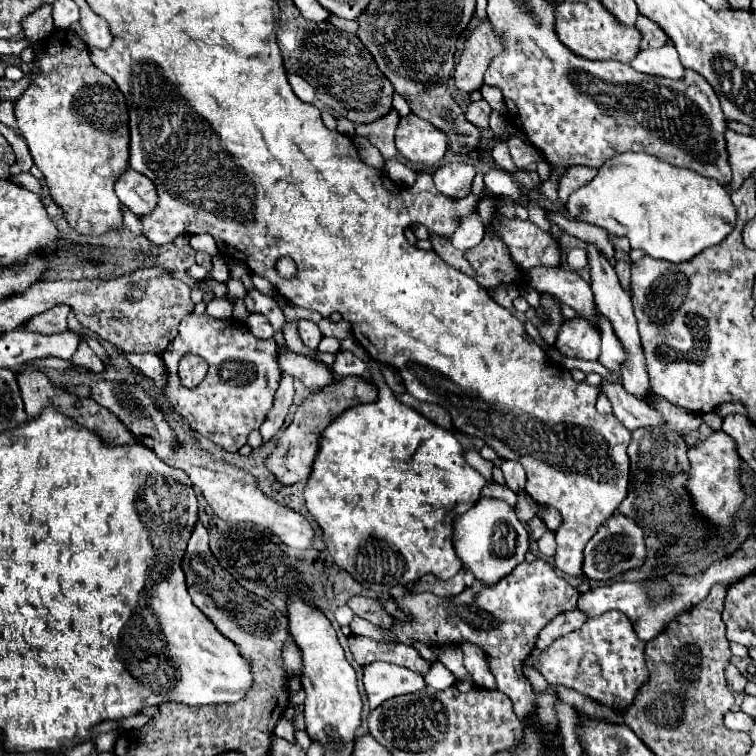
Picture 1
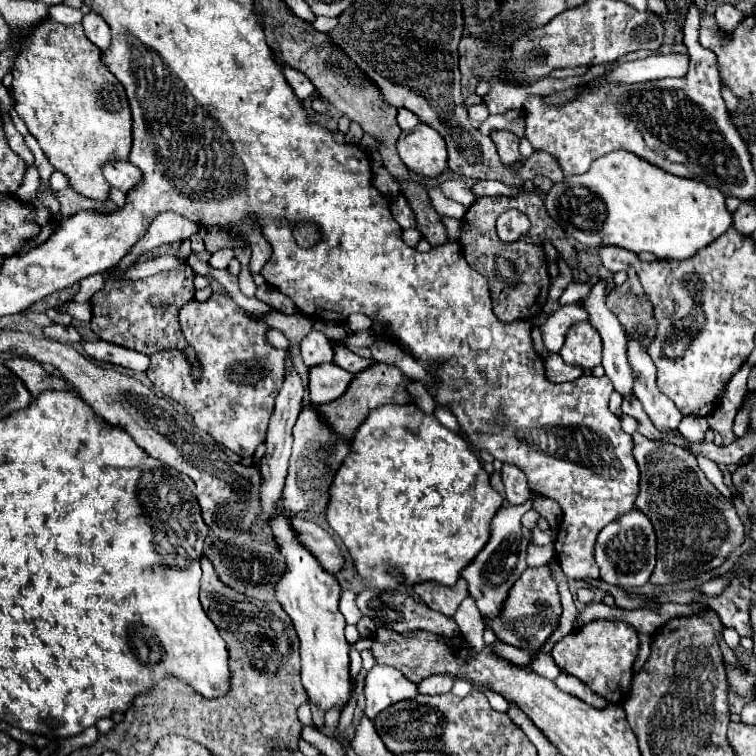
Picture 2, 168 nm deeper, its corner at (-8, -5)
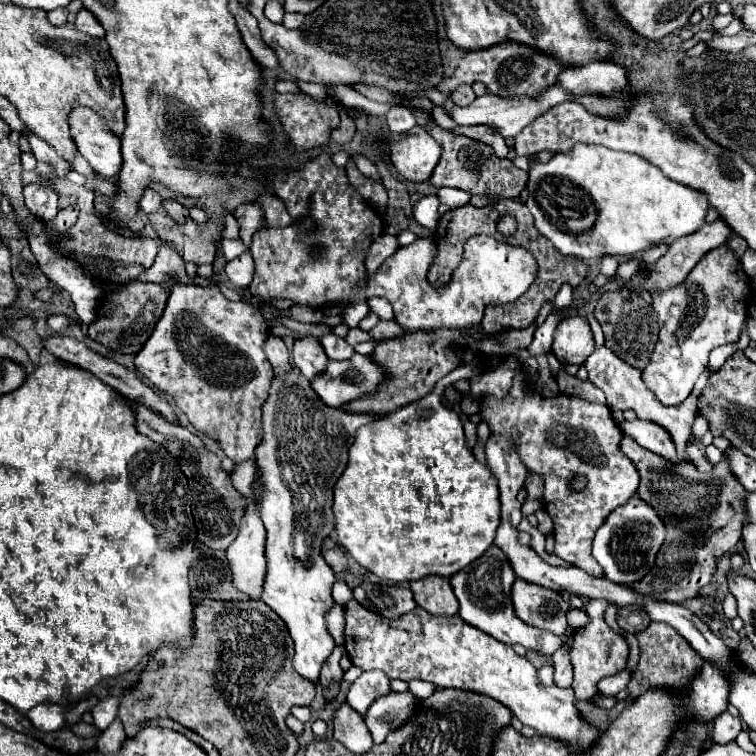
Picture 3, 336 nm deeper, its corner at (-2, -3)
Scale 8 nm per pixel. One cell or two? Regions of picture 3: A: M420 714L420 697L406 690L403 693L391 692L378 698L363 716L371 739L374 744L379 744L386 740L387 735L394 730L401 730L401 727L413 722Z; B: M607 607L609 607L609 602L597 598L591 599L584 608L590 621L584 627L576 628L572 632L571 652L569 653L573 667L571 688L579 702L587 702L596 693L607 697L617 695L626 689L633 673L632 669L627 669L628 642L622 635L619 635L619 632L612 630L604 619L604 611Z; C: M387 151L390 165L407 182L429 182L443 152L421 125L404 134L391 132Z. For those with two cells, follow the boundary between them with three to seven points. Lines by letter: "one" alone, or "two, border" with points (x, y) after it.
A: one
B: two, border (626, 668), (603, 678), (596, 685), (598, 692)
C: one

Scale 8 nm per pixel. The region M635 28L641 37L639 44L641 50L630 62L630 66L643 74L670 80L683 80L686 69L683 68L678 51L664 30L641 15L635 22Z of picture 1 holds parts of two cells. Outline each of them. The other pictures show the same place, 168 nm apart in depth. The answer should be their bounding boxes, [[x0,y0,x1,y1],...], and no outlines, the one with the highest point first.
[[635,16,670,50],[630,42,686,81]]

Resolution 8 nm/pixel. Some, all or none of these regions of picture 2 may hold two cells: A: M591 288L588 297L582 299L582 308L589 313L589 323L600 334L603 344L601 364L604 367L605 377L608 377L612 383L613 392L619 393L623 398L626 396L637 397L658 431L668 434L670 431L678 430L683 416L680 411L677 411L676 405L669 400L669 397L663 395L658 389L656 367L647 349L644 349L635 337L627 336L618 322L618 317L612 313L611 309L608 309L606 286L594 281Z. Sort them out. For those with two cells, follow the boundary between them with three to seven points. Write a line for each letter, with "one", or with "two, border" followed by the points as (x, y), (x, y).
A: two, border (627, 336), (626, 353), (628, 364), (632, 369), (633, 395)

